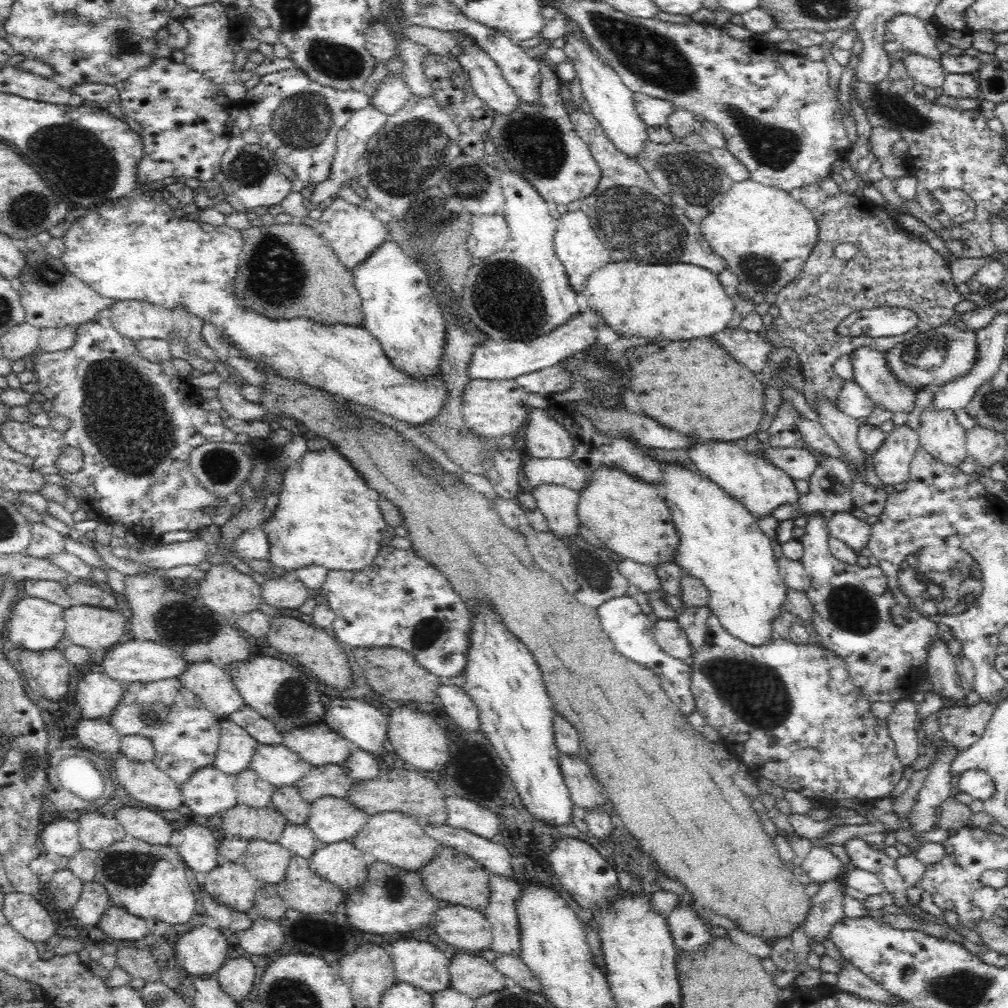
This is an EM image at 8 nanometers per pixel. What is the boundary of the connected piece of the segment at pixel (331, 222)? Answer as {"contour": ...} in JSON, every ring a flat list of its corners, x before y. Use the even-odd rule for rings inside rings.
{"contour":[[341,197,331,201,329,206,322,209,319,222,322,227,320,234,329,242,342,265,350,269,350,272,370,257,377,246,389,239,387,224,376,219,374,213,368,208,354,205]]}

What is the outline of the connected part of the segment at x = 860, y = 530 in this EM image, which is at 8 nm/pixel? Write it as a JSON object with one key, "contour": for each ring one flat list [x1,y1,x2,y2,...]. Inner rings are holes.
{"contour":[[834,513,829,519,830,535,860,552,866,548,871,536,872,526,854,517,853,513]]}

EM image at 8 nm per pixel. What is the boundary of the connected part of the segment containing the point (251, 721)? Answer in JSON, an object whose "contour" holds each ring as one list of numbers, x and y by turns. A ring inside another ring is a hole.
{"contour":[[244,705,240,710,229,714,227,717,232,722,238,724,238,726,244,728,259,744,282,745,282,733,274,726,273,722,266,720,266,718,253,708]]}

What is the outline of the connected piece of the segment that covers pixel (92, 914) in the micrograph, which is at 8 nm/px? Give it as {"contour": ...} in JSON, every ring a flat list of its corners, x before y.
{"contour":[[98,882,83,883,80,900,72,908,72,916,80,924,80,928,98,926,102,914,111,905,107,890]]}

